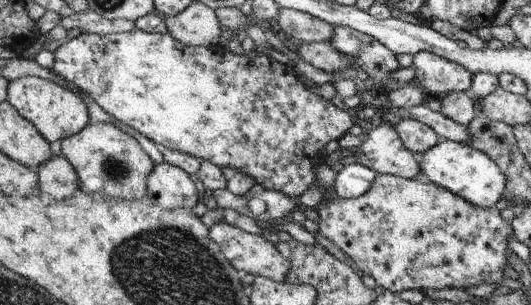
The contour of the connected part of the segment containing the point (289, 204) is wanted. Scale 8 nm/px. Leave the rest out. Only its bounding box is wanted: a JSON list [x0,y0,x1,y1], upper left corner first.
[246,183,299,223]

